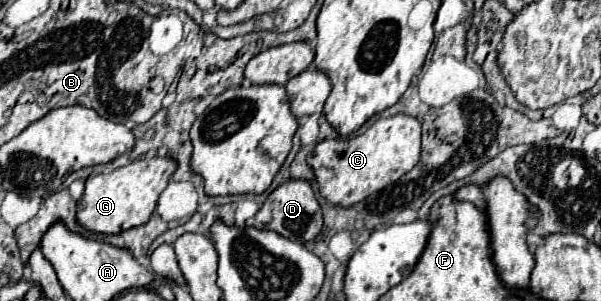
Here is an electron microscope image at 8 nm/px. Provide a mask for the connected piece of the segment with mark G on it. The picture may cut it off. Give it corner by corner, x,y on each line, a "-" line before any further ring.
146,156
144,160
134,160
108,174
90,176
86,180
84,196
76,206
76,222
98,234
120,234
122,230
146,224
174,170
174,160
166,156

